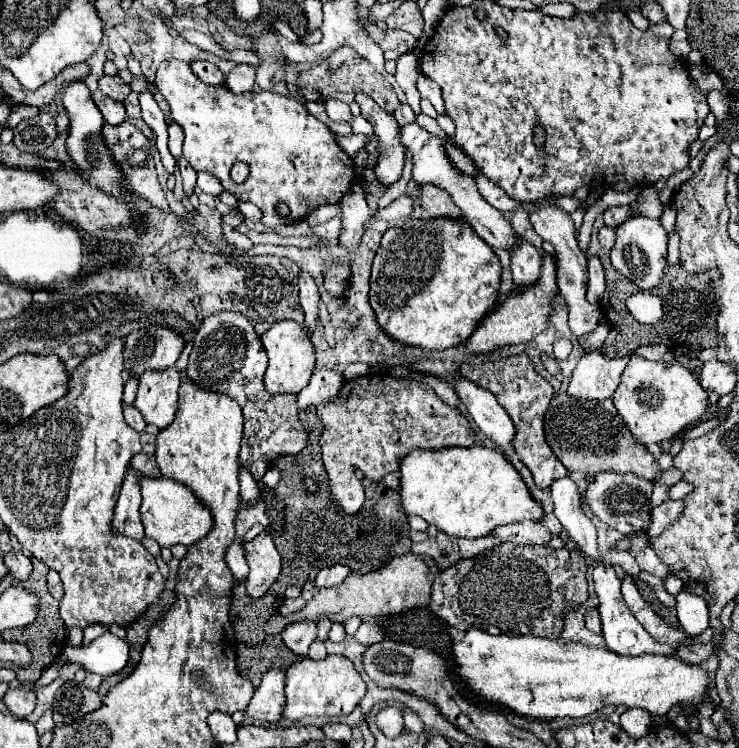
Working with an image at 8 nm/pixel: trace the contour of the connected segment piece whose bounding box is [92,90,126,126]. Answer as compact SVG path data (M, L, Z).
M100 90L92 92L92 100L94 100L94 104L98 106L98 110L102 112L102 116L104 116L104 122L106 122L106 124L118 126L118 124L122 124L122 122L126 120L124 104L120 104L120 102L114 102L112 98L104 96Z

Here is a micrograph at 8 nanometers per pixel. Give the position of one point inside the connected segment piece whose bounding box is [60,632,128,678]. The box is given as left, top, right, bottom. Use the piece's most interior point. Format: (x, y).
(108, 654)

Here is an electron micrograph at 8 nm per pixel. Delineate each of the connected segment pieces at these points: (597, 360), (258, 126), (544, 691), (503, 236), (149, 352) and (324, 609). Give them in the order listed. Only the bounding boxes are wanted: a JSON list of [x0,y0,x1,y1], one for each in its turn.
[[566,326,628,402],[154,60,356,228],[452,628,708,732],[398,122,518,250],[124,328,184,378],[264,552,438,636]]

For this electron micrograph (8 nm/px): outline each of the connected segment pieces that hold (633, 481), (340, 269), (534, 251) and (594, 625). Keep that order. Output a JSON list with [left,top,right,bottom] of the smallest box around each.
[[584,472,652,534],[324,264,348,296],[510,236,540,286],[584,608,601,633]]

